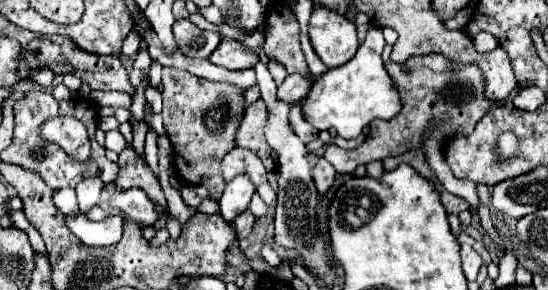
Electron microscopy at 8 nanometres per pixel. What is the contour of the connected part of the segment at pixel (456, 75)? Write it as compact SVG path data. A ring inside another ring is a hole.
M432 53L426 57L412 57L408 59L408 63L386 63L386 71L394 83L394 87L400 93L400 103L402 109L400 113L390 120L375 119L370 123L370 133L368 139L352 151L340 149L336 145L328 147L326 151L326 159L334 165L334 169L342 175L352 173L358 165L368 165L370 161L378 161L384 159L388 155L400 155L406 153L410 149L422 149L424 155L428 157L428 165L434 171L434 175L438 177L438 181L442 183L442 187L458 197L464 197L472 209L478 209L480 199L478 199L478 191L476 191L476 183L474 181L460 181L452 175L452 171L448 171L448 165L444 163L444 155L440 155L440 145L444 145L444 139L448 135L454 133L462 133L462 135L470 135L476 127L476 123L482 119L482 115L490 109L492 101L486 99L484 93L484 77L482 71L476 63L452 63L450 59L446 59L444 55ZM430 123L442 123L442 129L434 129L430 135L426 133L426 127L430 127Z

